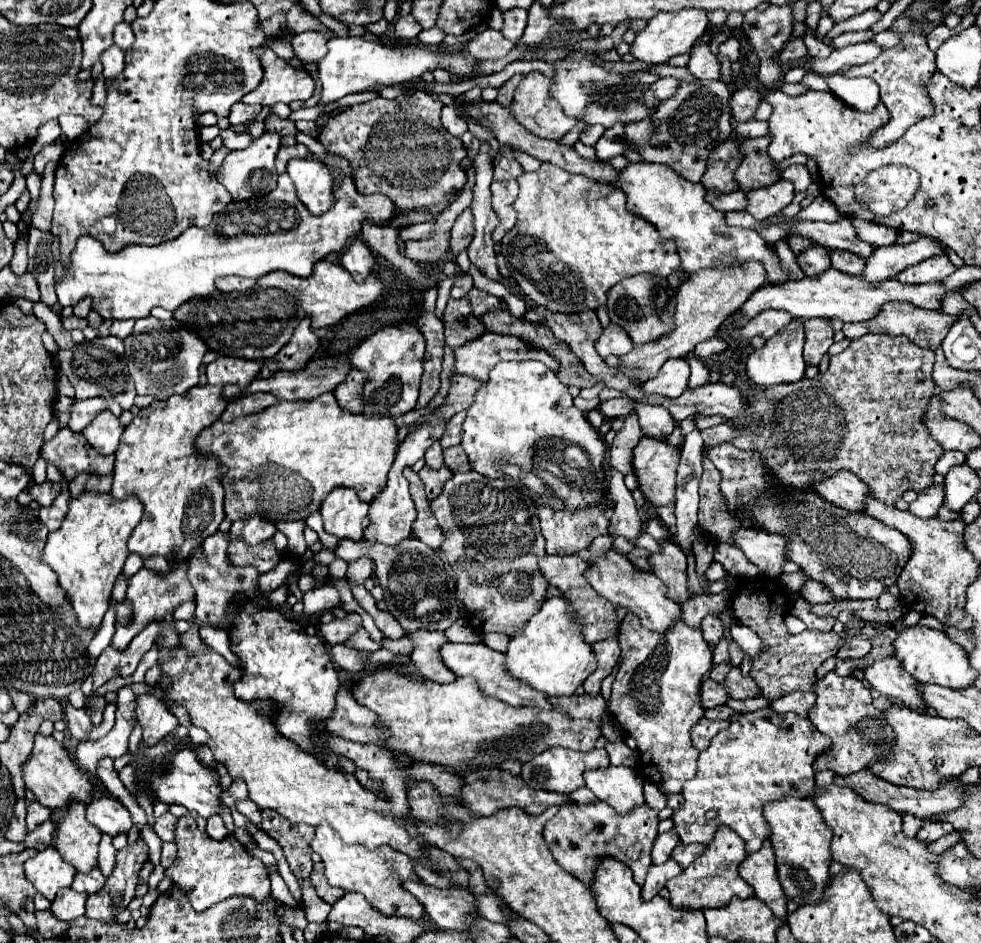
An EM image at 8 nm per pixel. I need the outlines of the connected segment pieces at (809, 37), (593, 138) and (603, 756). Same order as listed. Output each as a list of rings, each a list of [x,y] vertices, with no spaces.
[[[808,25],[804,37],[804,43],[808,49],[808,54],[813,58],[824,59],[828,57],[833,50],[832,47],[816,39]]]
[[[601,125],[587,126],[580,134],[580,140],[587,146],[594,146],[597,143],[597,139],[603,135],[603,127]]]
[[[551,747],[541,755],[533,757],[529,763],[525,763],[521,769],[521,777],[529,787],[555,791],[555,793],[571,793],[579,787],[585,787],[583,773],[587,769],[601,769],[601,767],[609,767],[609,755],[605,749],[593,749],[587,753],[581,753],[581,751],[563,749],[563,747]]]

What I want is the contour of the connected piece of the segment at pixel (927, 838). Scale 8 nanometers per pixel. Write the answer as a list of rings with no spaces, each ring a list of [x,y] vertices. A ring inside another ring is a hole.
[[[923,821],[923,827],[917,835],[919,841],[925,841],[925,843],[933,843],[945,835],[949,835],[953,831],[953,825],[951,823],[931,823],[931,821]]]

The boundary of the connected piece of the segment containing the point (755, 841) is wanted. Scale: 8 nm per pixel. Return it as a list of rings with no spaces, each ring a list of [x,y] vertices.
[[[759,709],[741,715],[741,719],[731,721],[731,727],[717,733],[711,745],[705,751],[701,751],[697,775],[689,779],[683,787],[685,803],[673,815],[681,843],[711,843],[715,831],[721,825],[725,825],[745,841],[749,853],[759,851],[763,843],[769,839],[769,825],[765,823],[763,817],[765,803],[771,803],[771,799],[783,799],[783,795],[793,795],[797,799],[809,797],[815,789],[813,761],[821,753],[829,751],[829,747],[831,739],[819,733],[807,717],[799,717],[795,713],[779,715],[769,709]]]

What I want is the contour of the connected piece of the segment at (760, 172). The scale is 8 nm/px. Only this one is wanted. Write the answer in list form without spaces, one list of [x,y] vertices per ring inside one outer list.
[[[769,137],[741,141],[743,161],[735,173],[735,181],[739,183],[741,191],[767,187],[781,179],[777,163],[773,163],[769,155],[765,155],[765,147],[769,147]]]

